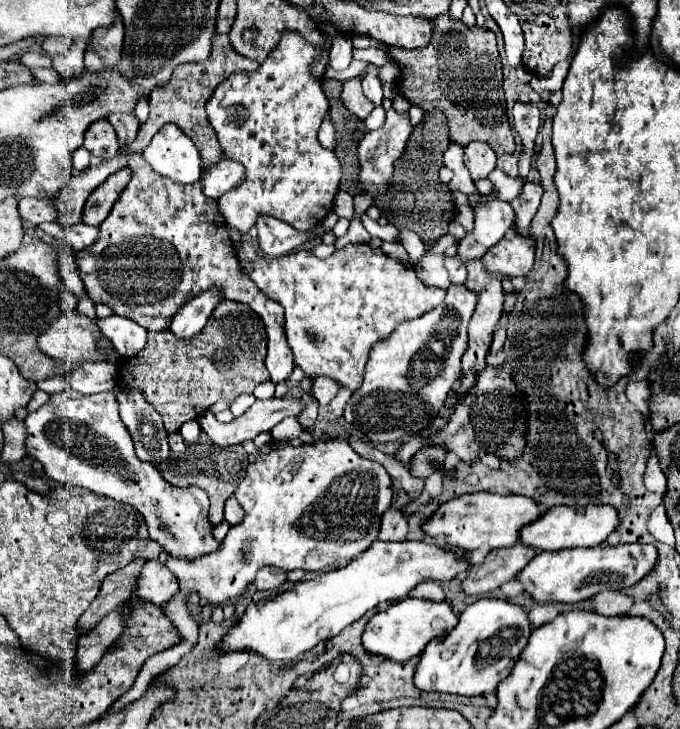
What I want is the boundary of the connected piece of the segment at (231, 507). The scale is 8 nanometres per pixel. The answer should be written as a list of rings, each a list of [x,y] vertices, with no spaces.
[[[230,497],[230,499],[226,501],[224,519],[226,519],[226,523],[228,523],[230,527],[232,527],[232,525],[238,525],[238,523],[244,519],[244,509],[240,507],[240,503],[238,503],[234,497]]]

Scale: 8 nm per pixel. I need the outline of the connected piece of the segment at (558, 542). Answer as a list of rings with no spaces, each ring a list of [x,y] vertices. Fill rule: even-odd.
[[[588,505],[588,507],[552,507],[544,511],[534,525],[524,525],[520,529],[520,543],[542,549],[542,551],[560,551],[560,549],[572,549],[572,547],[596,547],[600,545],[616,527],[618,527],[618,515],[616,509],[610,505]]]

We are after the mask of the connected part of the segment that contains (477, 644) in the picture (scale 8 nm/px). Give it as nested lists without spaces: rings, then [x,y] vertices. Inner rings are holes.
[[[480,599],[468,605],[458,617],[458,625],[444,637],[432,639],[414,671],[414,685],[420,691],[452,695],[484,695],[496,691],[498,683],[512,671],[520,651],[526,647],[532,629],[526,611],[502,599]]]

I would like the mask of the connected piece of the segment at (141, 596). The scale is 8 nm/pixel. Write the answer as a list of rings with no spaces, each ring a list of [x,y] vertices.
[[[146,561],[136,581],[136,589],[132,591],[132,597],[160,607],[176,593],[178,593],[178,581],[174,573],[160,561]]]

